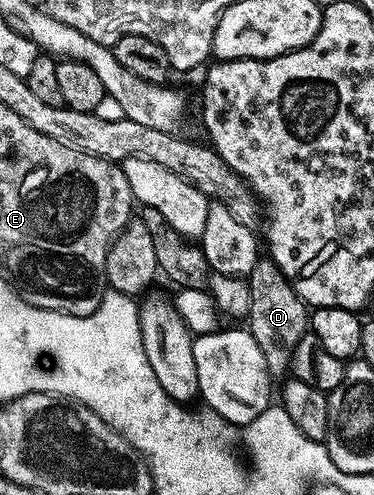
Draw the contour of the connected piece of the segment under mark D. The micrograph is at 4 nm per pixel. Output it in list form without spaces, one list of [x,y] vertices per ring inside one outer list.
[[[261,256],[254,268],[247,274],[247,281],[250,288],[250,312],[247,317],[247,330],[261,347],[265,354],[267,368],[270,370],[272,377],[282,377],[289,369],[292,356],[292,350],[297,342],[303,337],[309,328],[309,308],[303,300],[296,294],[292,284],[282,274],[279,267],[272,262],[269,256]]]

